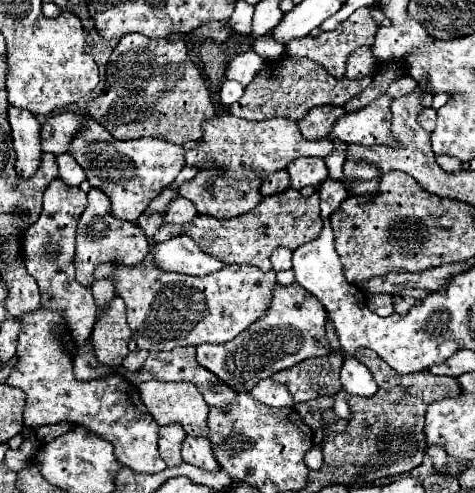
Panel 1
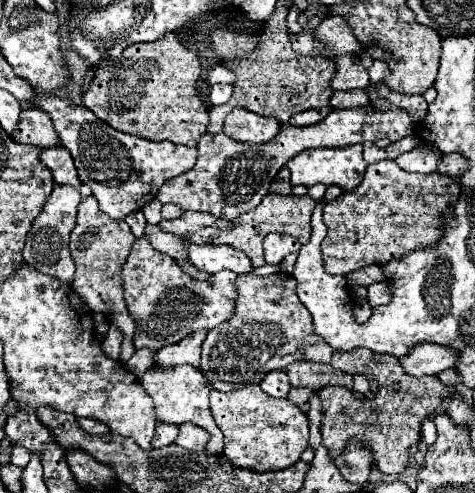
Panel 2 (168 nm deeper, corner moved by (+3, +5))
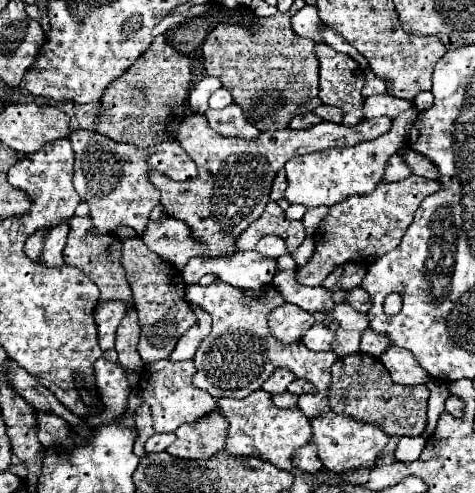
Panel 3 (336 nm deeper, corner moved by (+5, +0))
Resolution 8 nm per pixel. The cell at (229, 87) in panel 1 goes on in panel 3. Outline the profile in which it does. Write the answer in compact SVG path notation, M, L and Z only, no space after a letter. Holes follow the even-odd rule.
M225 88L215 90L211 94L211 98L209 98L209 108L225 108L229 104L233 104L233 98L231 98L231 94Z

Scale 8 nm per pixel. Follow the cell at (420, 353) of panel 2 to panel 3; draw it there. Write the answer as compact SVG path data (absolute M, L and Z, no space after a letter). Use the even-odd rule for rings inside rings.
M391 348L387 350L381 358L383 366L391 374L393 382L405 384L405 386L415 386L415 384L427 384L429 374L419 366L415 356L409 350L403 348Z

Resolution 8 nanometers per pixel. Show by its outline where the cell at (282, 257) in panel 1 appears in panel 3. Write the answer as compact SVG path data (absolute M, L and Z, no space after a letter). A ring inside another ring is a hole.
M273 234L261 238L261 240L257 242L257 250L259 250L263 256L267 256L267 258L279 258L279 256L287 254L285 242L283 242L279 236L273 236Z

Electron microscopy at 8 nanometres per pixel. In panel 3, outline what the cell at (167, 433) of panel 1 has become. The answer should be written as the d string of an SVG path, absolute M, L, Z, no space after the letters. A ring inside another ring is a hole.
M153 434L147 444L145 444L145 450L147 452L161 452L161 450L167 450L175 440L175 434Z

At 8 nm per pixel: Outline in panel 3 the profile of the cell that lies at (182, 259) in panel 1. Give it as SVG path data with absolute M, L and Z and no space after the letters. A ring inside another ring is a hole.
M257 250L237 252L231 258L191 258L183 268L185 284L197 284L201 276L215 274L223 282L243 288L257 290L271 284L277 272L277 260L265 258Z

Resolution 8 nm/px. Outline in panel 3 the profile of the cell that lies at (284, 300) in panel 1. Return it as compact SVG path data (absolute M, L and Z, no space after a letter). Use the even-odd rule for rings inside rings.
M215 280L209 286L187 286L185 298L193 304L199 304L213 318L211 334L203 338L195 354L197 374L193 376L193 384L197 388L207 390L213 398L245 398L251 392L259 390L271 372L281 364L287 364L295 376L311 380L319 392L325 392L329 388L331 366L337 360L335 352L311 352L303 342L283 346L269 334L267 316L275 306L281 306L285 302L271 284L259 290L239 290L221 280Z

